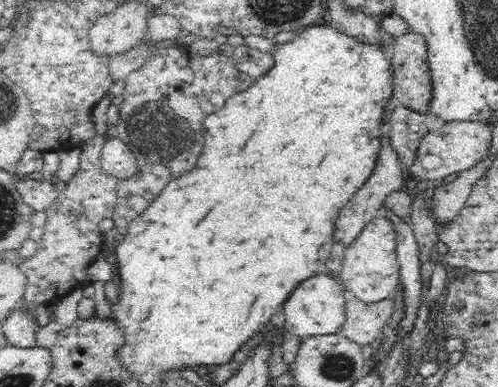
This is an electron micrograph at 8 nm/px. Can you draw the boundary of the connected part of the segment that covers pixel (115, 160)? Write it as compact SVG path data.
M117 135L104 138L100 151L100 166L118 179L131 177L138 170L138 160L134 152Z

